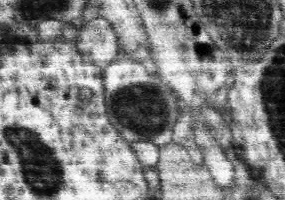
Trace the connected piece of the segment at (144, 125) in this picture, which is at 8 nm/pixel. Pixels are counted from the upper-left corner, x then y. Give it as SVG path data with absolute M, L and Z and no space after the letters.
M121 54L102 69L102 75L107 117L123 140L129 144L147 141L160 148L172 144L172 132L184 103L159 74L153 74L152 70L131 58L129 54Z

